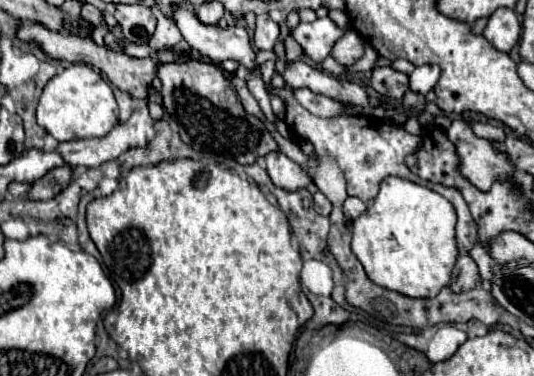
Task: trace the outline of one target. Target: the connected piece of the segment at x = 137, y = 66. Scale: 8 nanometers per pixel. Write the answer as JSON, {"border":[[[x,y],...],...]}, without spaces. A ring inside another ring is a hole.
{"border":[[[22,22],[18,26],[16,36],[22,42],[34,40],[42,48],[42,52],[46,52],[54,60],[66,60],[72,64],[82,62],[82,64],[98,68],[102,74],[108,76],[108,80],[112,84],[116,84],[120,90],[128,92],[132,98],[146,98],[148,96],[146,88],[152,82],[152,78],[156,76],[156,72],[154,72],[154,68],[158,66],[156,58],[134,58],[134,56],[128,56],[124,52],[112,52],[104,46],[98,46],[90,36],[78,36],[78,34],[66,34],[60,30],[48,30],[44,24],[38,24],[38,22],[28,22],[28,24]]]}

